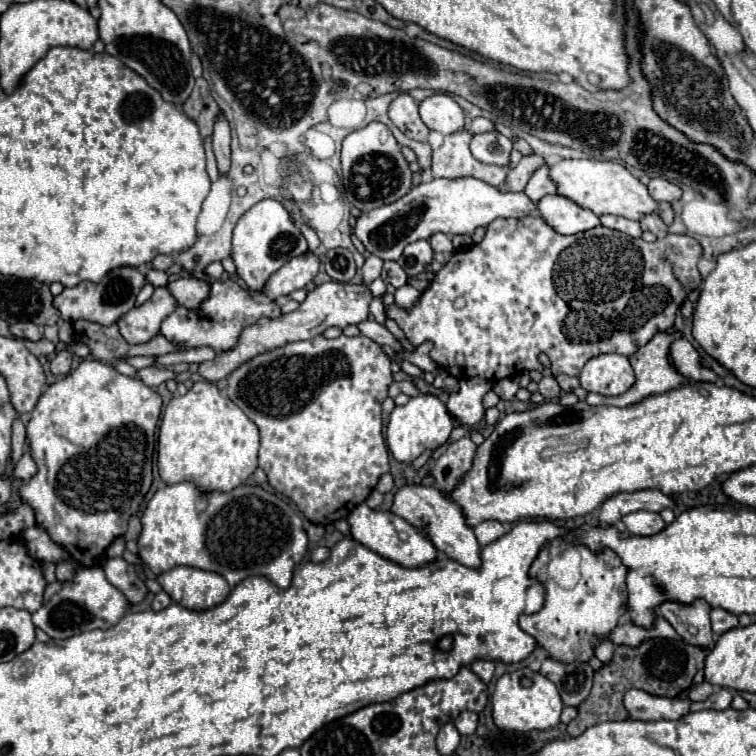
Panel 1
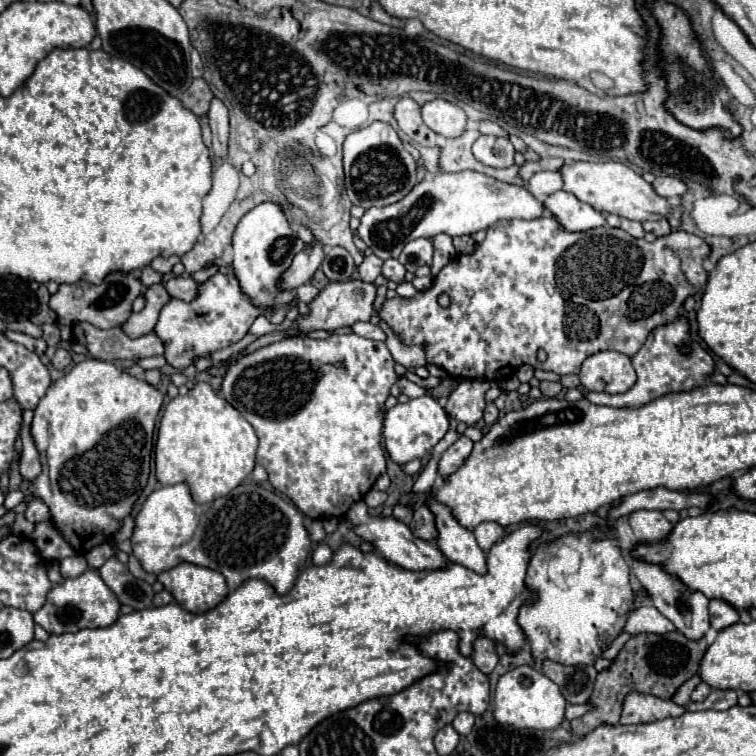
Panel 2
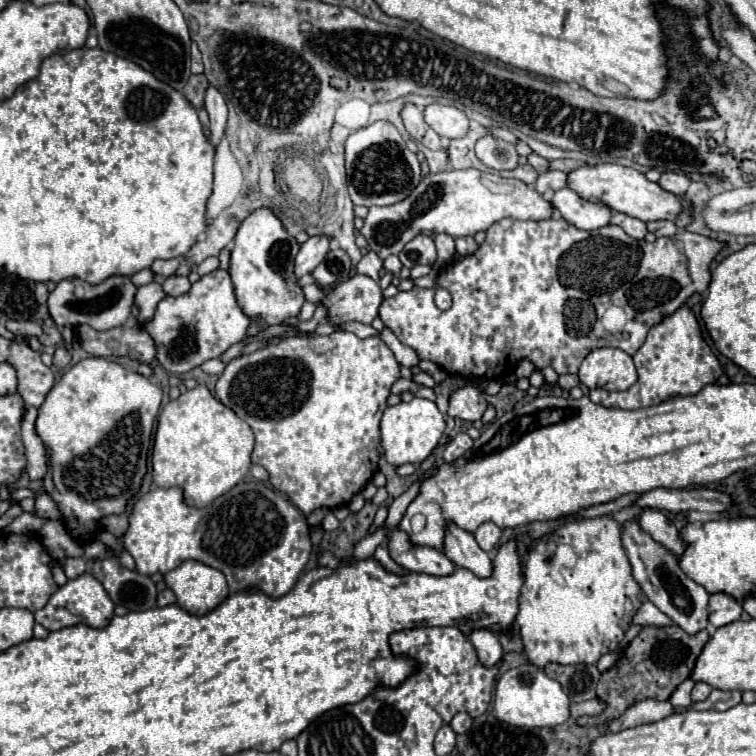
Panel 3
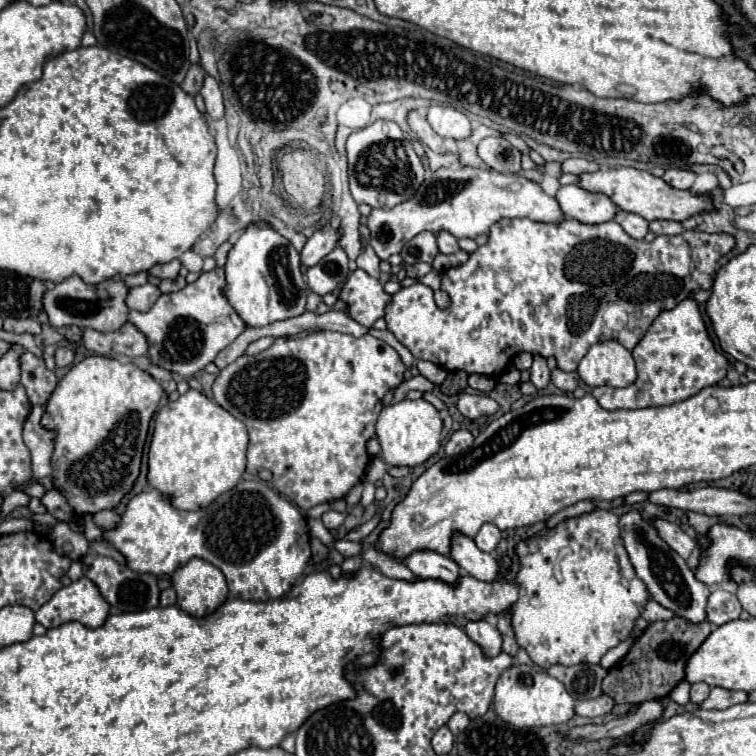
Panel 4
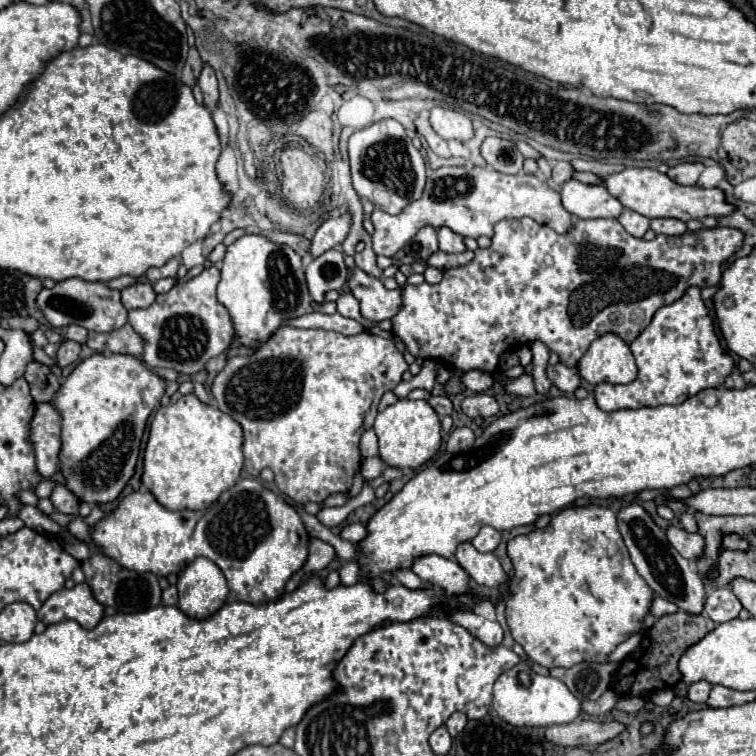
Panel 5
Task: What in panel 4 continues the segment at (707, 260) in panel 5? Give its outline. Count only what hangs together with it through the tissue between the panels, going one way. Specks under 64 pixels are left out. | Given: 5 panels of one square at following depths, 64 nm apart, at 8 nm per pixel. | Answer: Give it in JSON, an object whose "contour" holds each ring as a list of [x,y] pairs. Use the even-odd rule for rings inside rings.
{"contour":[[[528,218],[498,220],[488,234],[488,244],[470,254],[468,262],[448,268],[442,274],[440,290],[450,296],[450,306],[440,310],[434,302],[432,288],[416,282],[400,288],[394,302],[386,308],[388,330],[404,344],[414,358],[430,360],[448,372],[464,370],[466,374],[500,376],[508,370],[518,352],[554,356],[558,368],[574,372],[588,348],[602,340],[618,340],[632,350],[662,310],[674,308],[698,288],[698,278],[706,272],[706,288],[712,288],[718,260],[736,246],[732,234],[706,234],[700,230],[682,232],[678,236],[656,236],[652,242],[634,240],[614,220],[604,224],[580,224],[564,220],[562,224],[540,224]],[[608,304],[618,304],[628,312],[628,326],[618,332],[606,328],[602,316]]]}

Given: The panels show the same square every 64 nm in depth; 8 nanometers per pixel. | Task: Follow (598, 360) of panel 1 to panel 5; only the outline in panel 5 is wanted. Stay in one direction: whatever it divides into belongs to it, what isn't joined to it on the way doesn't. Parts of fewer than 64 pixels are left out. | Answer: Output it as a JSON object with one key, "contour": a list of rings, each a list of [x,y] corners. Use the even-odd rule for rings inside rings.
{"contour":[[[616,334],[596,338],[578,362],[578,372],[590,384],[628,384],[636,378],[630,346]]]}

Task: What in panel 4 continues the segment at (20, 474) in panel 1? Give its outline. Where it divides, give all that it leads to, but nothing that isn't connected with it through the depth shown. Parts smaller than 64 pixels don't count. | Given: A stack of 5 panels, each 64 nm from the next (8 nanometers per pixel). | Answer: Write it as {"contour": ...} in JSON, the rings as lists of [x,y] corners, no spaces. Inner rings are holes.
{"contour":[[[32,406],[30,416],[24,424],[24,444],[30,448],[32,452],[32,472],[36,480],[42,480],[46,476],[50,476],[52,466],[52,452],[54,452],[54,430],[48,430],[40,424],[44,416],[44,408],[42,406]]]}

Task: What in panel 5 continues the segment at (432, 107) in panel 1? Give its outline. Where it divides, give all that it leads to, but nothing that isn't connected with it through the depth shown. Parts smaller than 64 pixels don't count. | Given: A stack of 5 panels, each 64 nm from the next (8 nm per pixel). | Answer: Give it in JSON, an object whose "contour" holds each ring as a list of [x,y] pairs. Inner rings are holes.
{"contour":[[[436,106],[430,112],[430,124],[436,130],[436,134],[440,134],[444,140],[466,142],[474,136],[472,120],[464,112]]]}

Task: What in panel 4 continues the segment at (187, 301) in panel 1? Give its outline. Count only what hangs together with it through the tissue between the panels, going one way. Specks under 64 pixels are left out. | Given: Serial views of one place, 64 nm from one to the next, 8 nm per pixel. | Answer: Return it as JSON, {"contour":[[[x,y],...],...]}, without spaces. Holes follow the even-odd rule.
{"contour":[[[178,276],[178,278],[172,278],[172,280],[160,280],[160,284],[158,284],[158,288],[160,288],[160,292],[176,292],[176,290],[180,290],[180,288],[184,288],[186,286],[186,280],[182,278],[182,276]]]}

